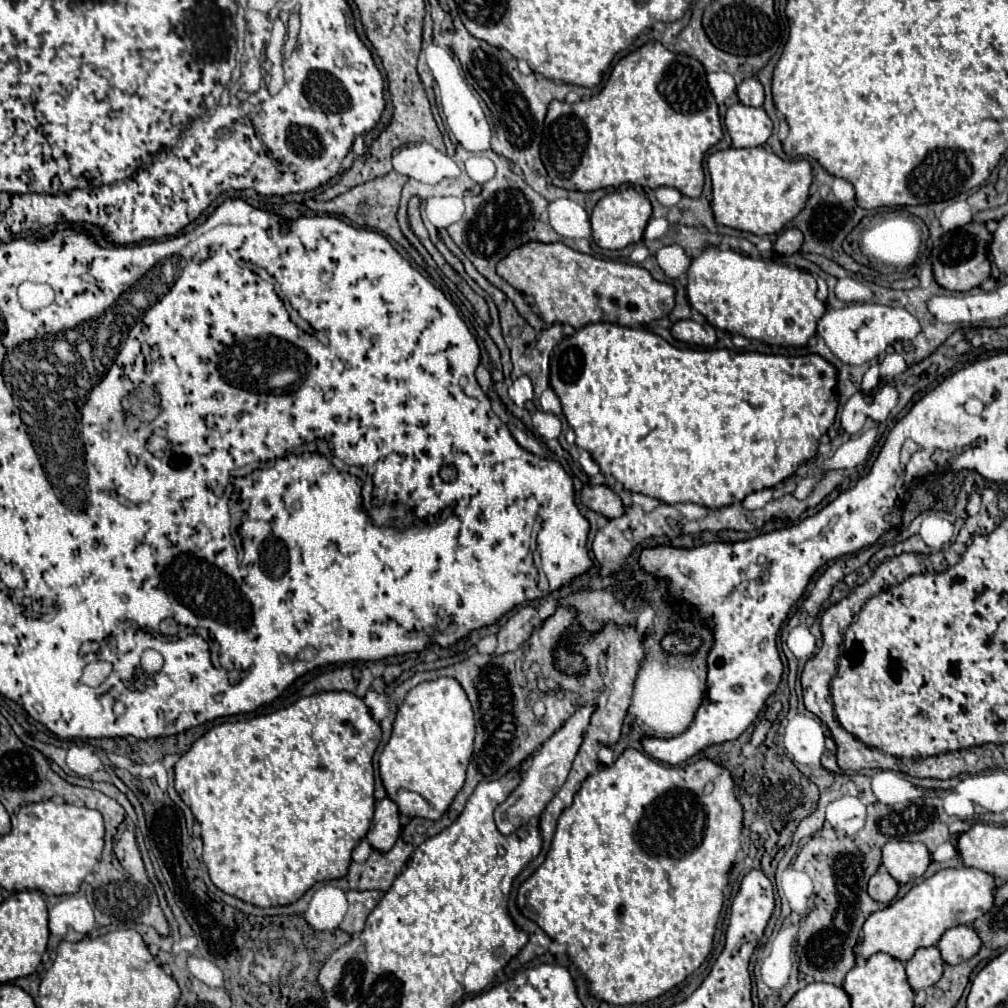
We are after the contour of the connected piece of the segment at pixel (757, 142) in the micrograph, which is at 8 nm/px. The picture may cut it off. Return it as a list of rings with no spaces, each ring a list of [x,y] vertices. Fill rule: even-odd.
[[[740,102],[732,104],[726,112],[726,128],[732,136],[734,148],[754,148],[762,146],[772,128],[772,120],[764,112],[764,108],[744,106]]]

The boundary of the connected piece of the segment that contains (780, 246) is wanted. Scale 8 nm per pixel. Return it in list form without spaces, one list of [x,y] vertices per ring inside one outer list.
[[[788,228],[774,242],[774,250],[778,254],[782,254],[782,256],[792,256],[792,254],[796,254],[800,250],[802,240],[804,240],[804,236],[802,236],[802,232],[798,228]]]

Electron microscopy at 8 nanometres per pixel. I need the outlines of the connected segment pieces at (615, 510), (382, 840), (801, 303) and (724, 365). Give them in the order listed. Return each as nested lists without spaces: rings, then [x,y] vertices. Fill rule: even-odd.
[[[586,486],[582,490],[582,504],[606,518],[620,518],[624,514],[622,500],[608,486]]]
[[[388,796],[376,802],[374,820],[368,830],[370,844],[378,848],[380,852],[388,852],[398,840],[400,830],[402,830],[402,824],[400,824],[400,812],[398,812],[396,802],[390,800]]]
[[[706,248],[688,268],[688,298],[714,328],[738,332],[748,340],[778,346],[804,346],[826,312],[826,304],[816,296],[812,274],[794,266],[766,264],[736,250]]]
[[[594,322],[580,328],[574,336],[566,336],[552,352],[550,360],[550,384],[556,396],[562,402],[564,416],[568,412],[568,424],[576,434],[576,446],[584,448],[592,454],[594,462],[598,462],[604,474],[612,474],[616,482],[620,482],[630,492],[640,492],[650,498],[662,500],[666,504],[676,502],[692,502],[708,508],[720,508],[742,502],[750,492],[758,492],[768,486],[776,486],[778,482],[790,478],[802,462],[808,462],[818,452],[818,438],[826,434],[826,430],[834,424],[838,398],[834,392],[836,386],[836,370],[818,354],[808,356],[768,356],[758,352],[732,352],[728,349],[694,349],[692,347],[676,348],[668,344],[658,334],[652,334],[642,328],[626,328],[610,322]]]

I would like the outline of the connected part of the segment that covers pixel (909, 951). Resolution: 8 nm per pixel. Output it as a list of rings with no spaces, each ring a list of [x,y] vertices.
[[[968,866],[938,870],[934,876],[916,884],[904,898],[898,898],[886,908],[870,914],[864,924],[864,938],[854,948],[854,952],[860,958],[870,958],[876,952],[886,952],[902,962],[908,962],[920,946],[938,944],[948,928],[972,924],[976,918],[990,912],[996,894],[994,882],[996,878],[992,874]]]

